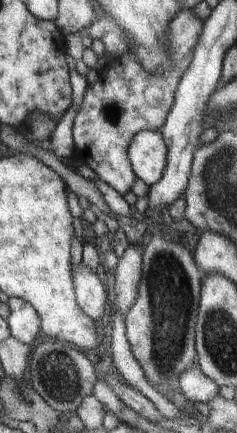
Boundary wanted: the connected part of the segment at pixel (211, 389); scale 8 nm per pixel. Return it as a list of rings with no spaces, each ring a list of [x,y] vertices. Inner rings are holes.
[[[197,362],[179,377],[180,392],[191,403],[208,403],[218,395],[219,387],[209,380],[199,368]]]

